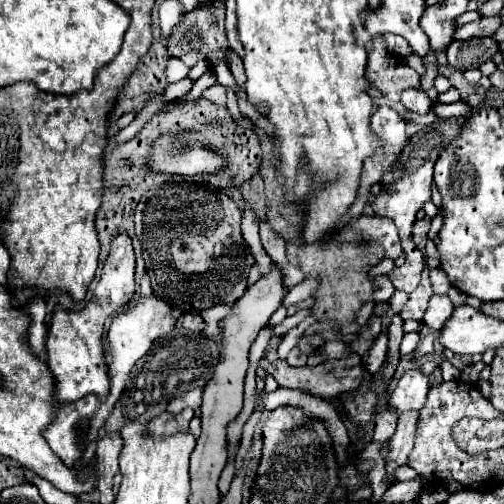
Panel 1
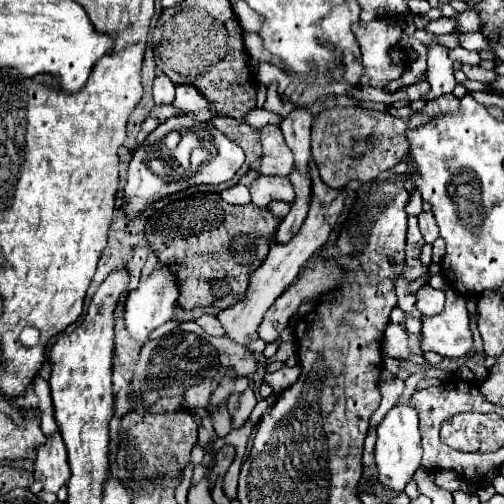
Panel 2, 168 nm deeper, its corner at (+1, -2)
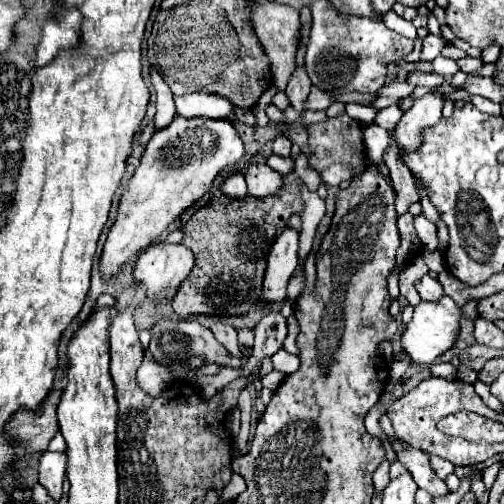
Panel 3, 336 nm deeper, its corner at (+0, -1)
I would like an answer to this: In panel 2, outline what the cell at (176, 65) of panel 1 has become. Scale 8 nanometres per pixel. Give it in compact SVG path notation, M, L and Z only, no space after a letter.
M166 75L154 79L154 105L170 105L174 101L174 83Z

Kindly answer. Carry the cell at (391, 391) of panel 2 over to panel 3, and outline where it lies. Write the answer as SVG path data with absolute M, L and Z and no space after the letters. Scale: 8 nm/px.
M385 458L385 460L381 462L381 470L375 470L375 474L373 474L375 490L381 492L381 490L387 486L387 482L389 482L389 460Z

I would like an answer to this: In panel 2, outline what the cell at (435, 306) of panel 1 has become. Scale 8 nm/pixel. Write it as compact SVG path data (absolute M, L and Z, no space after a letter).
M422 285L416 293L416 307L420 313L436 315L444 311L444 291L432 289L430 285Z

